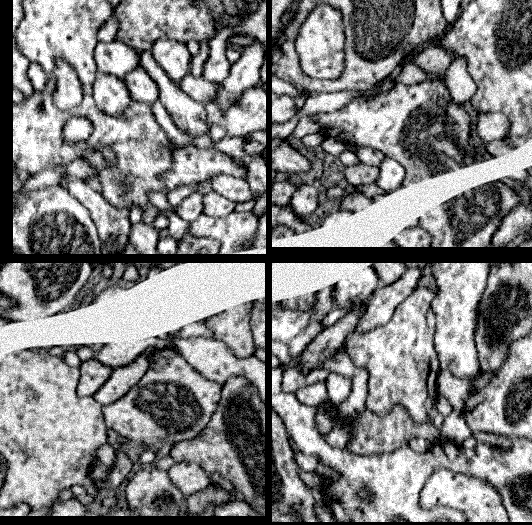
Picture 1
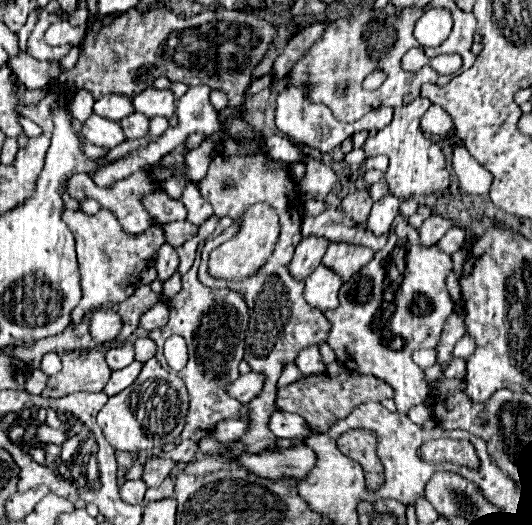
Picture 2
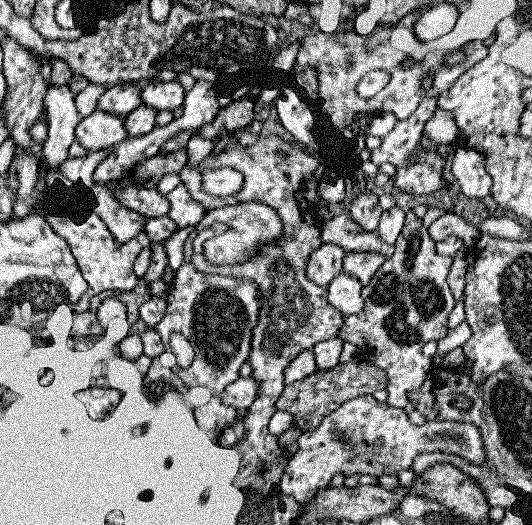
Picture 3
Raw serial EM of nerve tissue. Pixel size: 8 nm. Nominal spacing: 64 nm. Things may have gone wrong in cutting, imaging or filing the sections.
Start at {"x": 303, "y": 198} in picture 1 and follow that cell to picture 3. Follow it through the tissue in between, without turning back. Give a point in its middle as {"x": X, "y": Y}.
{"x": 326, "y": 265}

